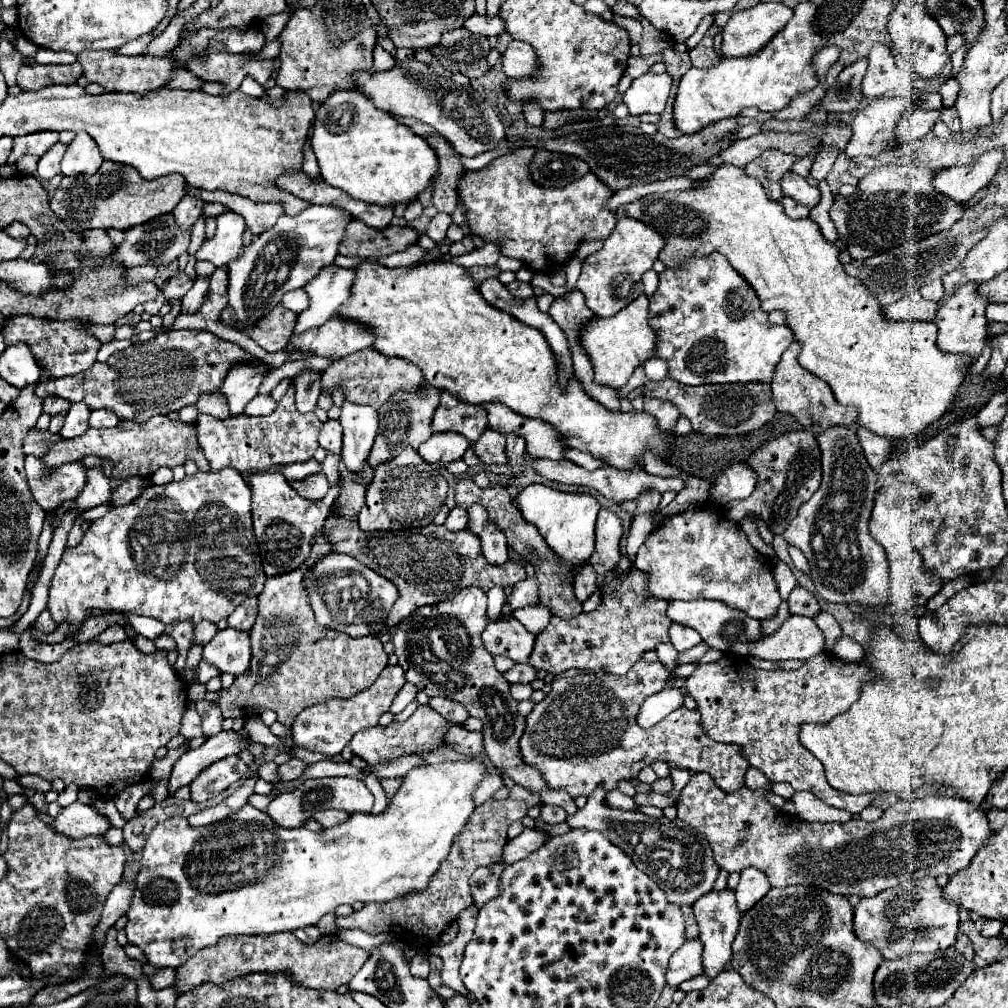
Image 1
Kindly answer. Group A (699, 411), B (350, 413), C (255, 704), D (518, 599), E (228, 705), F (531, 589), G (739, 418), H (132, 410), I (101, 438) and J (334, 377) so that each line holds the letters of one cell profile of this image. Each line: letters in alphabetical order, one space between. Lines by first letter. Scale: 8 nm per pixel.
A G
B
C E
D F
H
I
J

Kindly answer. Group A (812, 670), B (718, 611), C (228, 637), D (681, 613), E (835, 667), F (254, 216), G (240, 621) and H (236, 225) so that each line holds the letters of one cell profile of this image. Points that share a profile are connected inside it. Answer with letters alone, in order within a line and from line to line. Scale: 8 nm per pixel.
A E
B D
C
F
G
H

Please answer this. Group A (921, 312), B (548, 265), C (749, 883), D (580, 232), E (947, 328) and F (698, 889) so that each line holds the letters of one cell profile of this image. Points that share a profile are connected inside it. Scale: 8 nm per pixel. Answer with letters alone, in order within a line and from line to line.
A
B D
C
E
F

